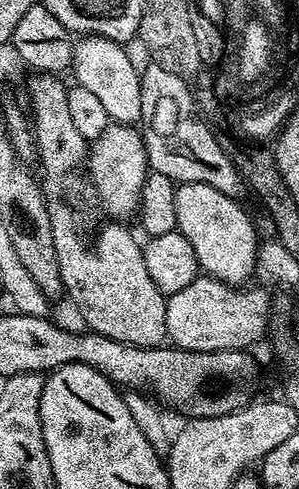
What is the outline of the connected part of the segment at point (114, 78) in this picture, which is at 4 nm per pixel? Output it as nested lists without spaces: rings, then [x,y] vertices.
[[[83,35],[74,45],[74,63],[72,73],[82,83],[86,92],[94,95],[94,100],[110,115],[114,122],[125,122],[137,125],[142,119],[142,103],[140,102],[140,86],[142,77],[139,69],[134,69],[130,56],[123,45],[116,40],[103,36]]]

